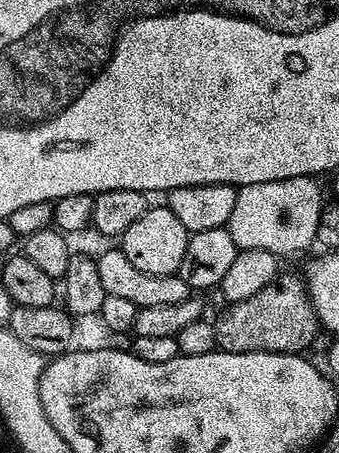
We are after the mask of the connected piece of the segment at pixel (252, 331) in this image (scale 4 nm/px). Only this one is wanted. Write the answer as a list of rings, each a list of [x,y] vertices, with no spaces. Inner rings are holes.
[[[279,275],[275,283],[264,286],[252,298],[244,302],[226,304],[212,323],[216,330],[216,342],[223,352],[248,354],[249,352],[288,352],[302,354],[320,333],[318,316],[310,305],[308,289],[301,279]]]

